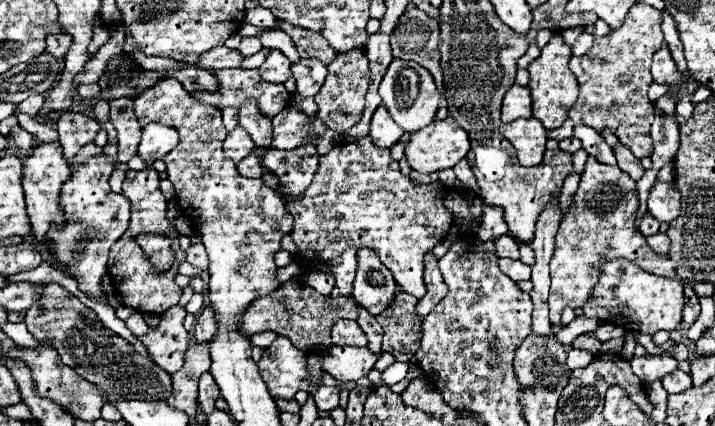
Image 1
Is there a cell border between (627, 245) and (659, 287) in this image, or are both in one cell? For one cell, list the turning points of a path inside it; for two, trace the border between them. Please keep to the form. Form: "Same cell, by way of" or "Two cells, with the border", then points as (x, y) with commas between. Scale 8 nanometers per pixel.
Two cells, with the border (600, 275), (599, 267), (603, 263), (618, 258), (625, 258), (641, 267), (643, 271), (647, 271), (647, 273), (682, 281), (684, 284)

